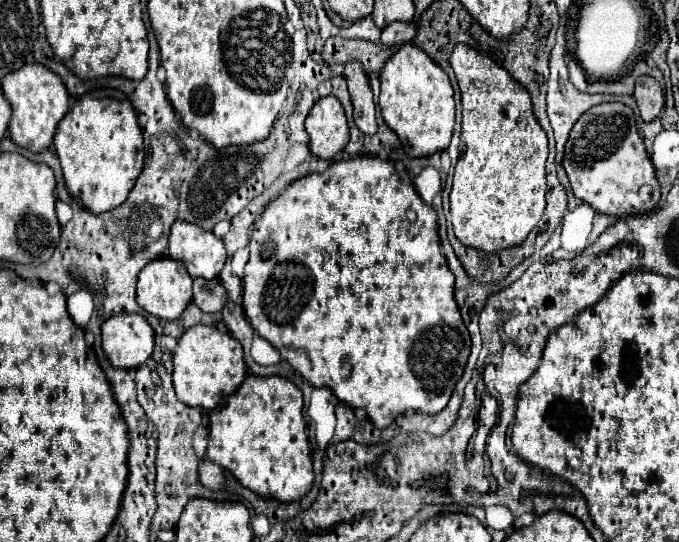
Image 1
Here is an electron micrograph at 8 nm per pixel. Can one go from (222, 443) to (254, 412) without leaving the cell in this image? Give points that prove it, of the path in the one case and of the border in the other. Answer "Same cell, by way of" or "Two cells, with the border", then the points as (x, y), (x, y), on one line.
Same cell, by way of (237, 428)

